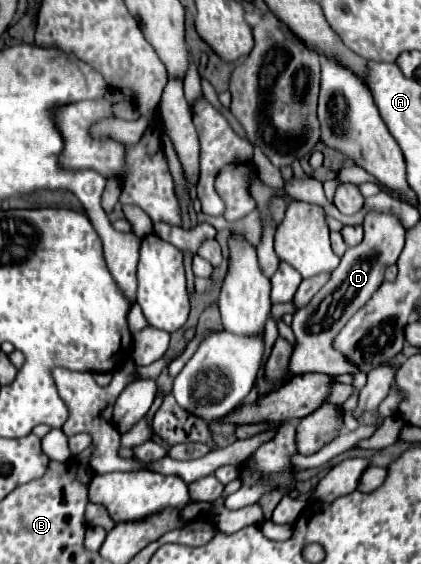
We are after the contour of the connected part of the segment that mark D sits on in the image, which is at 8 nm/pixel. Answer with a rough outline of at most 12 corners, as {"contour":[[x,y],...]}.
{"contour":[[369,214],[365,238],[293,314],[293,376],[365,372],[333,336],[383,284],[405,242],[395,216]]}

